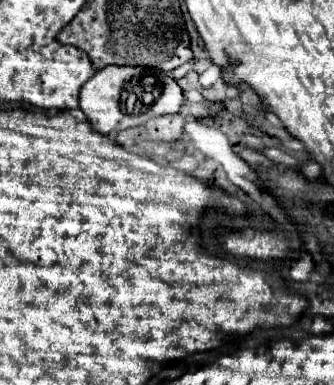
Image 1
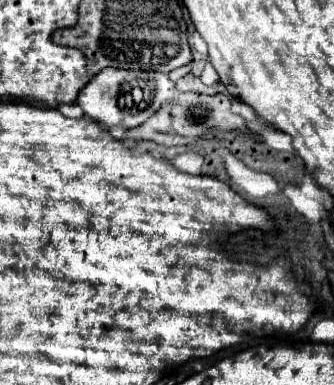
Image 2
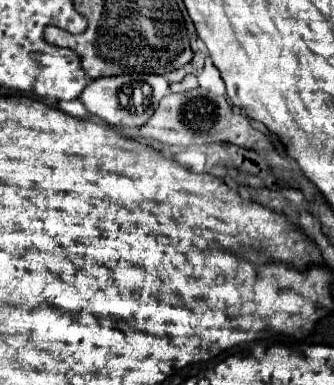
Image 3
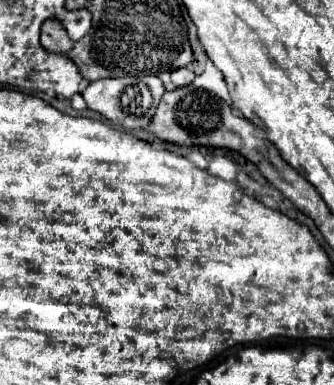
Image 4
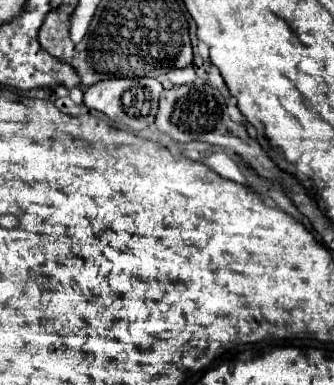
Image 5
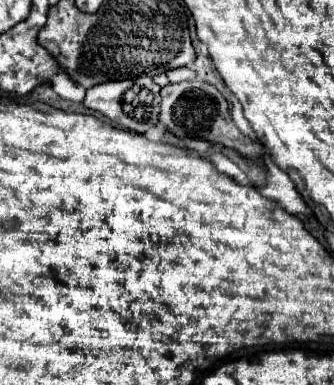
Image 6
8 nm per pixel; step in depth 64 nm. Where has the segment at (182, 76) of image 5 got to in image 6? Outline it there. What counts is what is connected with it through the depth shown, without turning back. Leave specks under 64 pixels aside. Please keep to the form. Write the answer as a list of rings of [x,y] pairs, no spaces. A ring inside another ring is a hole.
[[[176,68],[168,70],[166,76],[168,76],[170,82],[182,82],[182,80],[192,80],[194,78],[194,72],[188,70],[188,68]]]

